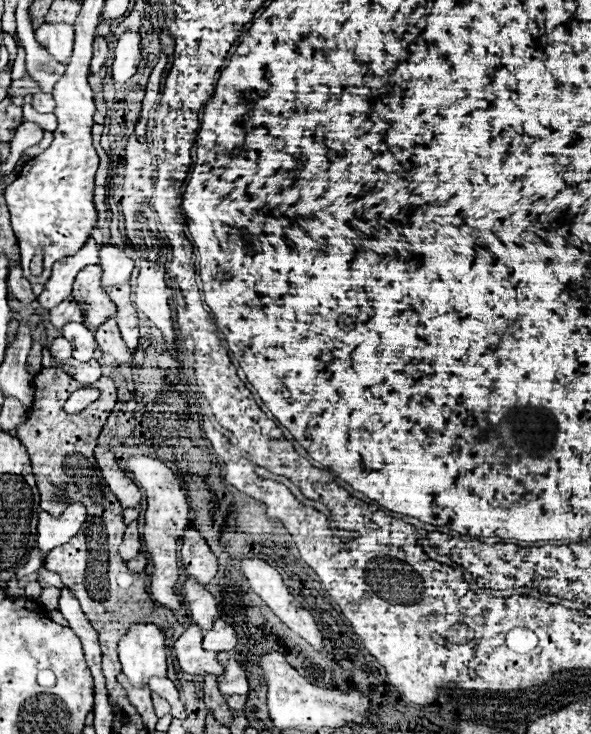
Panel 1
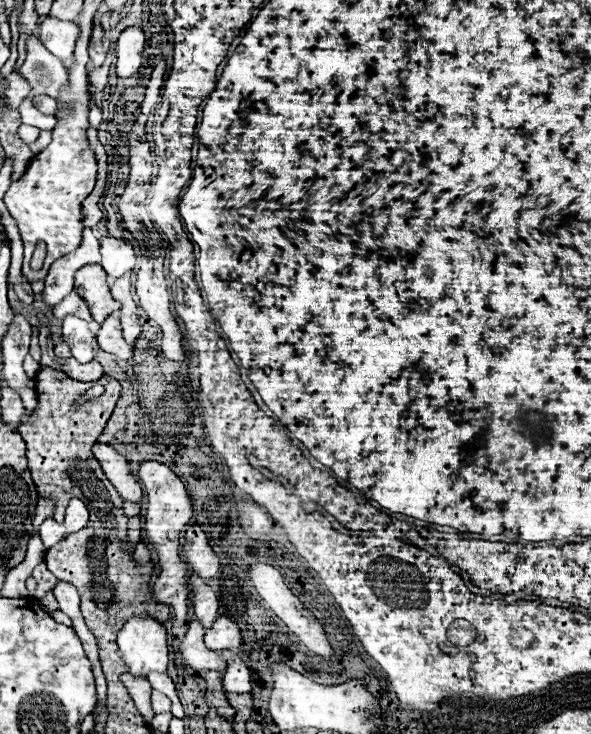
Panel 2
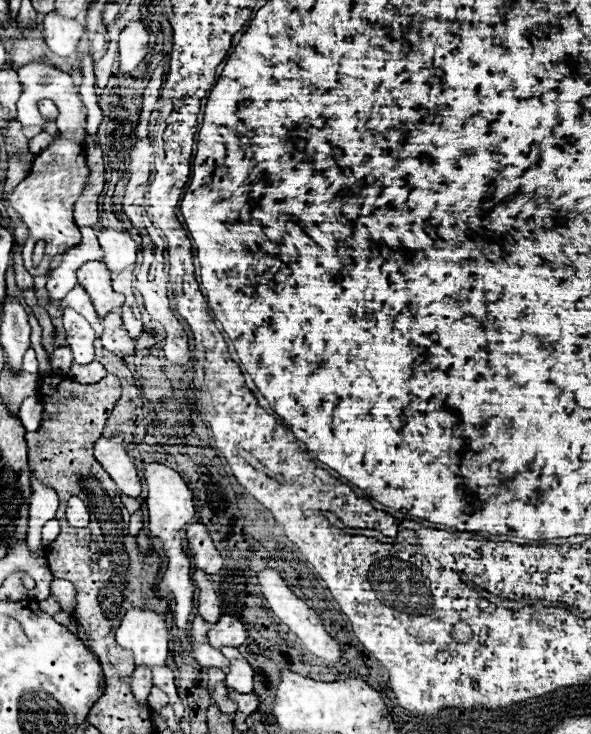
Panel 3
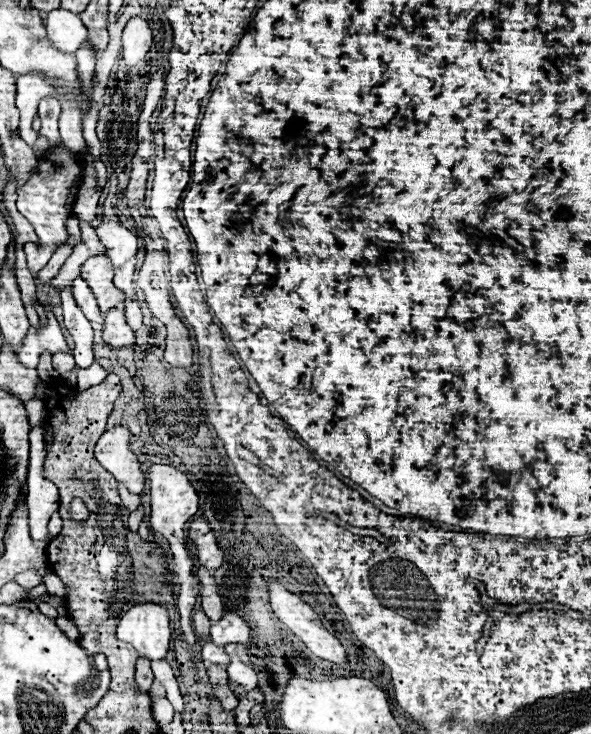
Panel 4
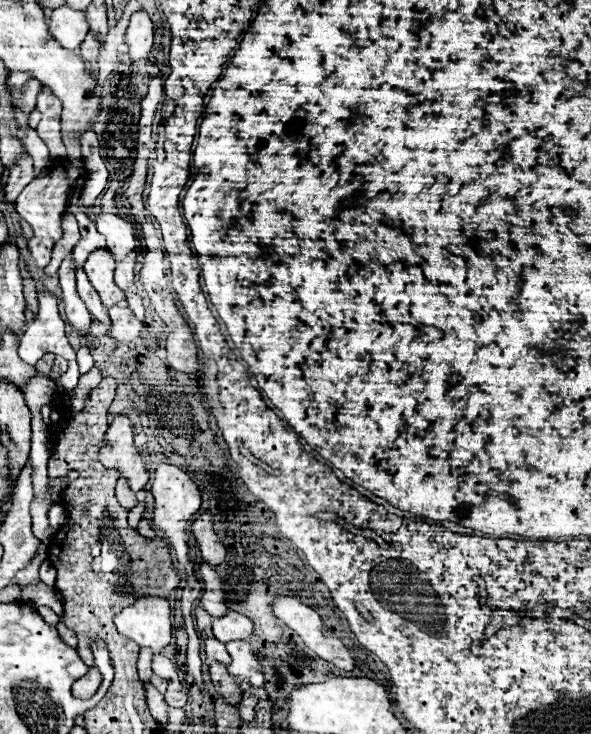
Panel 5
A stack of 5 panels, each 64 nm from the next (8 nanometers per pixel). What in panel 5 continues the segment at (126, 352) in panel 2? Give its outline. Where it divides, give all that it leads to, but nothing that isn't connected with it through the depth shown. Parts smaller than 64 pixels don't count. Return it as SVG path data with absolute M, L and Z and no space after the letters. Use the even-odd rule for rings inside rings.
M116 304L108 310L110 318L112 318L112 330L110 330L110 336L116 340L116 342L132 342L140 336L142 328L144 328L144 322L138 320L132 310L124 304Z

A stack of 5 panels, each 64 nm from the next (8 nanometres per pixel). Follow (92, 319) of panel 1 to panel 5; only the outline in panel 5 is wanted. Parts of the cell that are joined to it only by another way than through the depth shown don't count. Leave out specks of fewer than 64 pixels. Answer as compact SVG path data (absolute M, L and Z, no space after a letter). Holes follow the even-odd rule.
M104 248L94 250L84 264L90 282L100 294L100 300L106 308L124 300L124 292L114 284L114 268L116 268L116 260Z

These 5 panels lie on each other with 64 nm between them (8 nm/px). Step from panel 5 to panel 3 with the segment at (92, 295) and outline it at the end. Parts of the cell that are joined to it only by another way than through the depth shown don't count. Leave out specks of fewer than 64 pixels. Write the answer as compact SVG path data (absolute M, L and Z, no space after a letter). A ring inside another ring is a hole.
M76 284L76 286L66 294L66 298L64 298L62 304L60 304L60 308L68 308L68 306L72 306L72 308L78 310L80 314L84 314L84 318L88 318L90 324L98 324L98 322L100 322L96 310L94 310L94 306L92 306L92 300L88 298L88 292L86 292L80 284Z

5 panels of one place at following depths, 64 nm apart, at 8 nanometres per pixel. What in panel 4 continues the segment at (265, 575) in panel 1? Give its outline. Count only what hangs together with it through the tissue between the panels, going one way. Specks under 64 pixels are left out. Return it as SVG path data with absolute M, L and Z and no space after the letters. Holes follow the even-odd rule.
M270 582L270 604L274 614L308 646L314 656L338 666L346 664L344 646L322 626L320 616L296 594L284 590L278 582Z

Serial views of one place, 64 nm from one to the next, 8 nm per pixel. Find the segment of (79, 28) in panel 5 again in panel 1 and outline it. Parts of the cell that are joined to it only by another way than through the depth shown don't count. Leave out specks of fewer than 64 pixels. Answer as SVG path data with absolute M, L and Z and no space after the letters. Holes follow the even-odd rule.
M44 22L36 30L36 40L58 60L58 62L68 62L72 56L72 44L74 44L74 26L64 24L64 22Z

